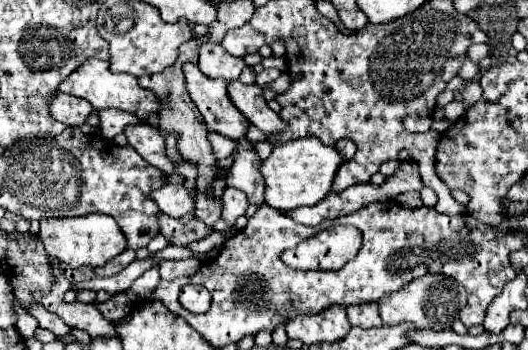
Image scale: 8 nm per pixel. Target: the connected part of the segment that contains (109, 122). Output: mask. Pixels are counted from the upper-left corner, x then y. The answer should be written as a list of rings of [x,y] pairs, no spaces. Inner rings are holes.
[[[104,109],[104,111],[98,111],[98,117],[100,117],[100,135],[108,141],[112,141],[118,133],[122,133],[122,129],[130,123],[138,123],[138,119],[126,111],[120,111],[120,109]]]

